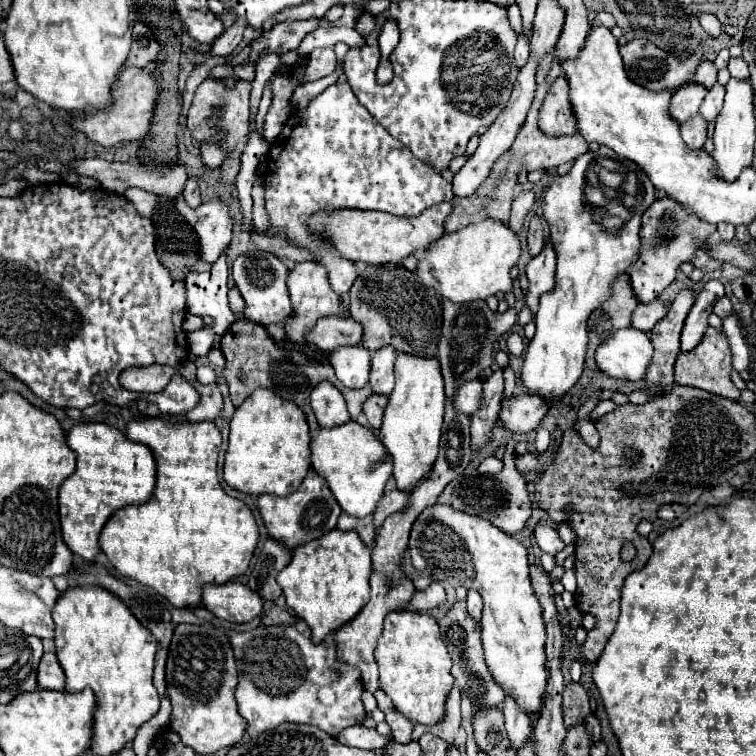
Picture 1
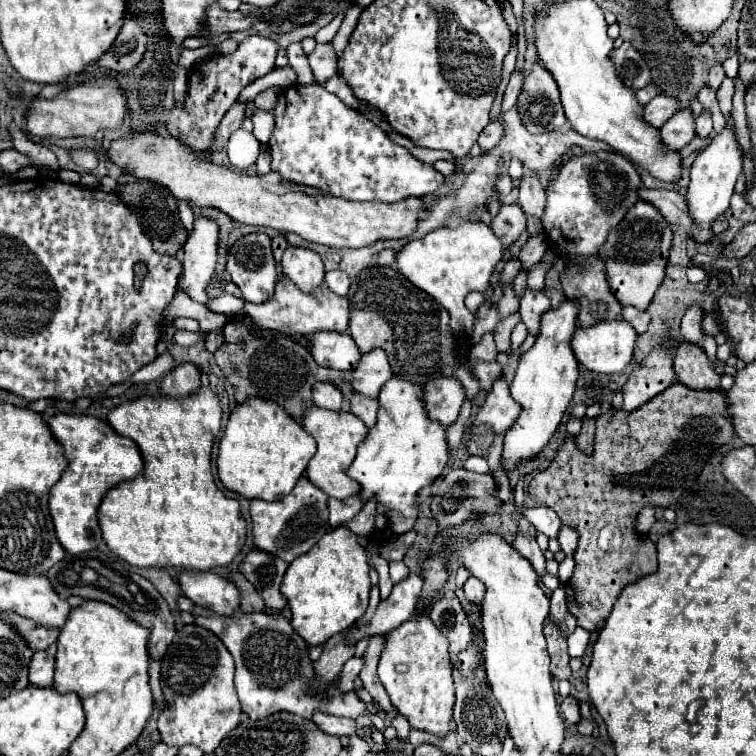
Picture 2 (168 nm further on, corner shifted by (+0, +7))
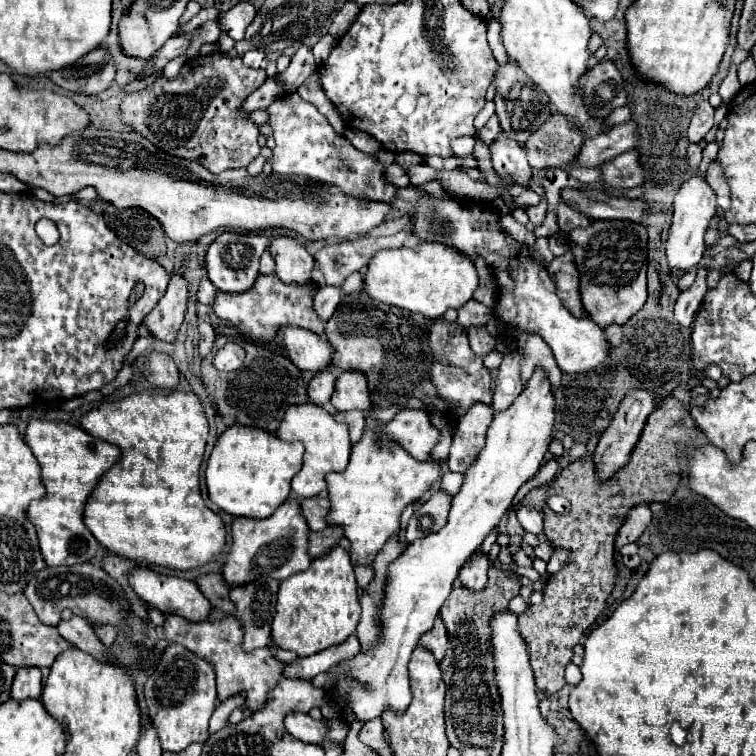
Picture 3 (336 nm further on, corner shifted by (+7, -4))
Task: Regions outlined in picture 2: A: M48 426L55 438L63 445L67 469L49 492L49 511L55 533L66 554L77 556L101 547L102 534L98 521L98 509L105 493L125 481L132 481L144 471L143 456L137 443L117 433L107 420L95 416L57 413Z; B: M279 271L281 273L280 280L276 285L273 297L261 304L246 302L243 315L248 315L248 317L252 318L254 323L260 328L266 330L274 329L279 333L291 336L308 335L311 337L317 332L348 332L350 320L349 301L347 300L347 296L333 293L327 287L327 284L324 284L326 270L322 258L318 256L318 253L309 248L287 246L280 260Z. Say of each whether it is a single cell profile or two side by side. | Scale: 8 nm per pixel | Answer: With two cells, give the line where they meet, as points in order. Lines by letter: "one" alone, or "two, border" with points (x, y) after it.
A: one
B: two, border (281, 274), (286, 276), (305, 293), (310, 292), (321, 283), (323, 284)

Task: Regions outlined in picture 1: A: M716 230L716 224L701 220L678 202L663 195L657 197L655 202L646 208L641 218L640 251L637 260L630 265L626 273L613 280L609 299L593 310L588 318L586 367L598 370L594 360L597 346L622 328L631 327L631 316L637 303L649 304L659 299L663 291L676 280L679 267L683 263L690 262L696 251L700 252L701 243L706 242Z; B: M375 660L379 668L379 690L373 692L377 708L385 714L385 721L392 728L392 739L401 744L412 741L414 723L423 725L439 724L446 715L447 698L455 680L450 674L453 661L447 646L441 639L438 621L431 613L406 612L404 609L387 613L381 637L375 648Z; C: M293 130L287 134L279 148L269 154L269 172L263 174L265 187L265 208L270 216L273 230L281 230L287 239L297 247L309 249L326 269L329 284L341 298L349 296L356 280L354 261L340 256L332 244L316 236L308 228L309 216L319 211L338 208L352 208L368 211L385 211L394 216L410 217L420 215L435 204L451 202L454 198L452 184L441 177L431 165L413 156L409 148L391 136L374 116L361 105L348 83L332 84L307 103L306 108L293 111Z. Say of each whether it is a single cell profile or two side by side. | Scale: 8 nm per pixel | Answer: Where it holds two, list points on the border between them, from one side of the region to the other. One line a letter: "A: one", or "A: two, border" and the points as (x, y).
A: two, border (626, 273), (632, 293), (638, 302)
B: two, border (380, 686), (380, 689), (390, 699), (392, 705), (402, 715), (414, 722)
C: one

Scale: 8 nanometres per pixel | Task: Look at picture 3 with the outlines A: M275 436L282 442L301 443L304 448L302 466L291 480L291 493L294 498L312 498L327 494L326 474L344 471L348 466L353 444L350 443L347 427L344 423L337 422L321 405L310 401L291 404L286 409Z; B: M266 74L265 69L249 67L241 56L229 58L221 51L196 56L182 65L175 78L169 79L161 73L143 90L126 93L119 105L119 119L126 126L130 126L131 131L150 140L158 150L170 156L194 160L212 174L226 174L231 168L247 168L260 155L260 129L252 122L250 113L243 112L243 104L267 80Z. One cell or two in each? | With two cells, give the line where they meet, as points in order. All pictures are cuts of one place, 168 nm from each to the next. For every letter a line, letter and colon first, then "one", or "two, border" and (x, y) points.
A: one
B: one

